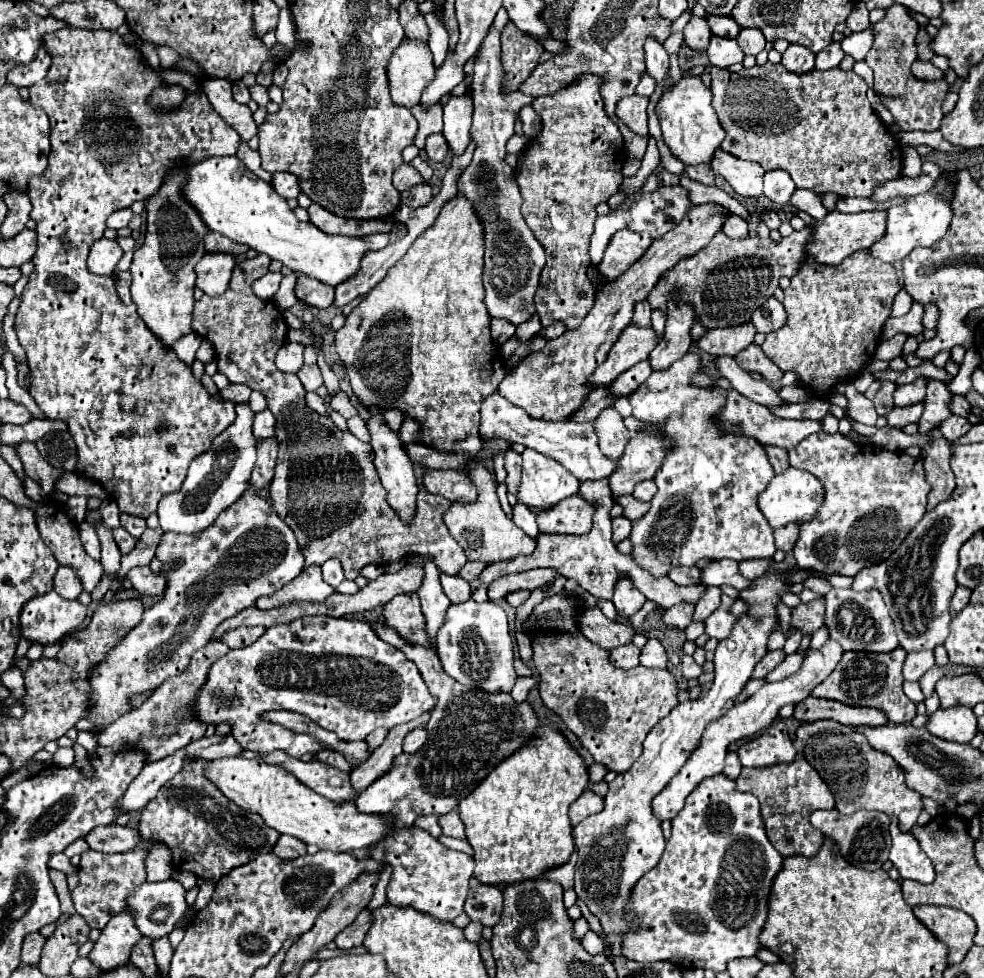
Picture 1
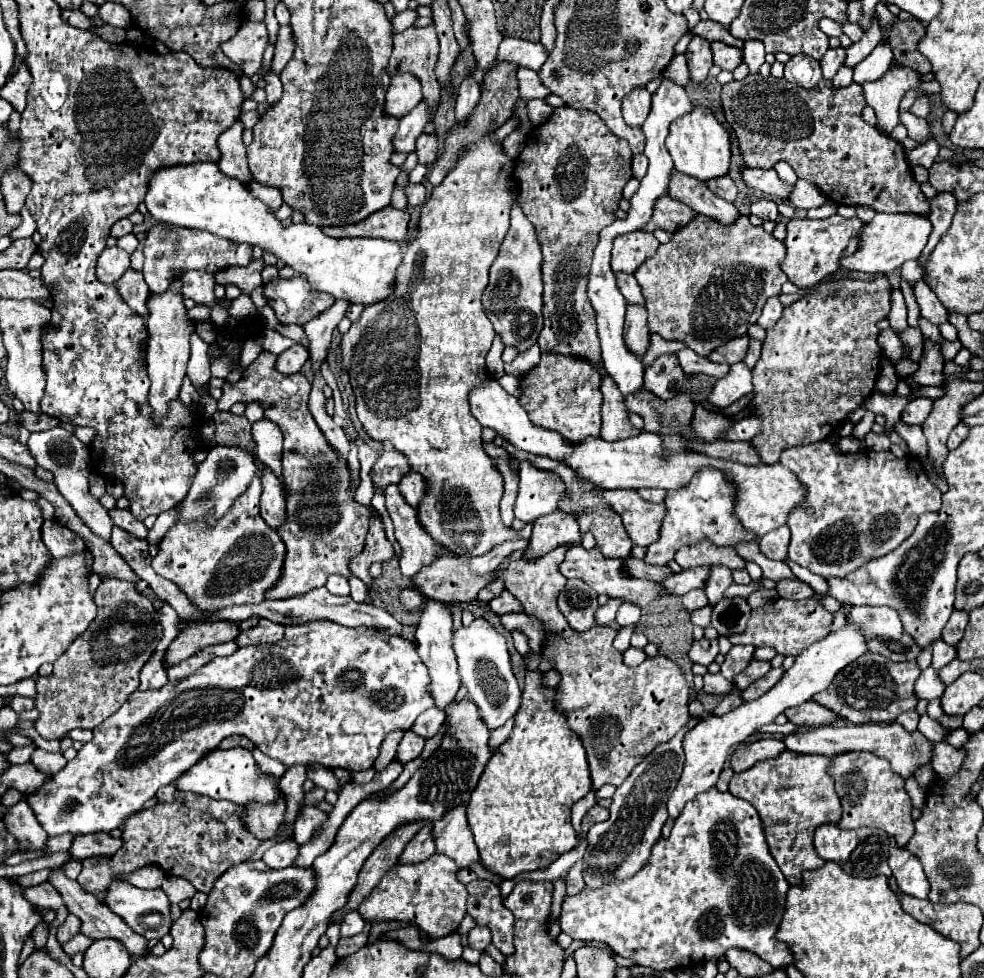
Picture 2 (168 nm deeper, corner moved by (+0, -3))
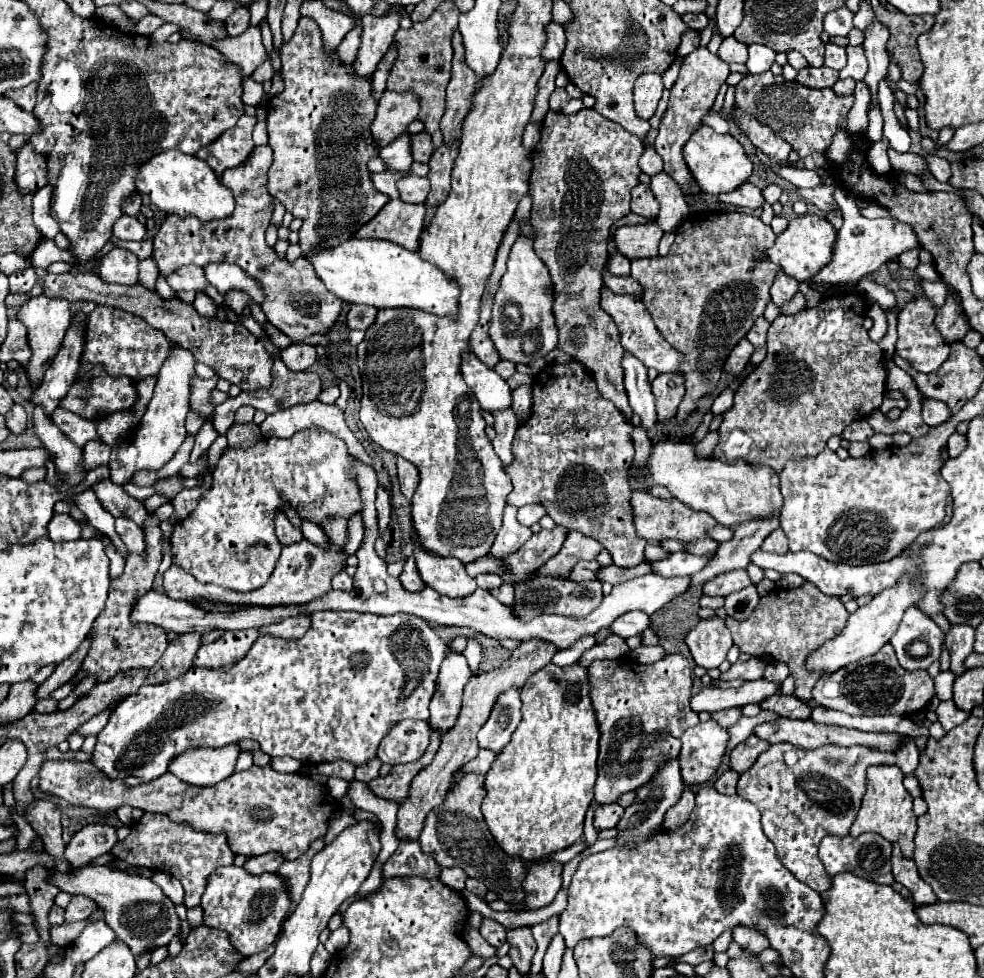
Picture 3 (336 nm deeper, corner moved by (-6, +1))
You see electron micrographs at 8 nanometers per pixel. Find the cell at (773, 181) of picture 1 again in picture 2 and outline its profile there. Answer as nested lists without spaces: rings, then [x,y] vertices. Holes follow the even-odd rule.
[[[779,161],[779,163],[775,165],[775,171],[777,171],[777,175],[779,175],[783,181],[789,181],[791,185],[795,185],[797,175],[795,175],[795,171],[793,171],[785,161]]]

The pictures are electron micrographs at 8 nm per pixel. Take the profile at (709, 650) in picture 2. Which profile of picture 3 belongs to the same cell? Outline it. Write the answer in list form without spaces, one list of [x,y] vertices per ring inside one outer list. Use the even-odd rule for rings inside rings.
[[[719,617],[699,621],[697,627],[693,627],[687,633],[685,643],[689,645],[689,651],[695,663],[705,669],[719,667],[725,661],[727,651],[733,645],[731,633]]]

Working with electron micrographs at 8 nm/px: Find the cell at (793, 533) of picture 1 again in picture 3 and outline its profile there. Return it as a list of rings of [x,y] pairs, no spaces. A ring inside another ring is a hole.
[[[779,527],[773,533],[769,533],[769,537],[763,541],[761,549],[763,551],[769,551],[769,553],[779,553],[779,555],[787,553],[789,551],[789,545],[787,545],[787,535],[783,533],[783,529]]]

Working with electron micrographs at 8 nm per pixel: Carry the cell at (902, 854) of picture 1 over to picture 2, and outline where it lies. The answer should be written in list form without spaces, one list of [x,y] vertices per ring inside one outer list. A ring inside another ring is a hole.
[[[895,843],[889,851],[889,867],[893,871],[893,877],[897,879],[901,893],[913,895],[917,899],[927,899],[929,883],[917,857],[911,857],[907,849],[899,849]]]

